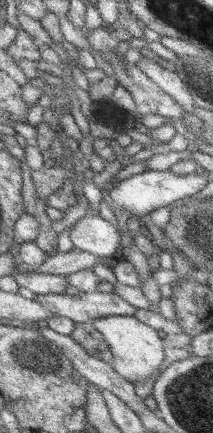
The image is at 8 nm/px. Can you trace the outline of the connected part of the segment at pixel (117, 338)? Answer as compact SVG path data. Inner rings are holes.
M104 316L89 321L90 325L102 336L108 346L111 358L111 368L128 380L131 384L141 382L153 375L155 369L162 364L164 358L163 340L157 335L157 331L133 316Z

